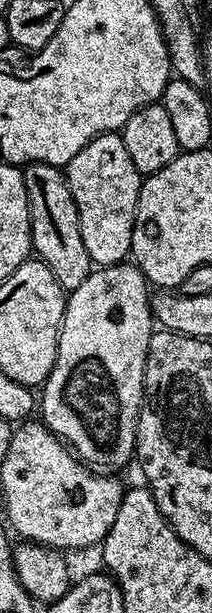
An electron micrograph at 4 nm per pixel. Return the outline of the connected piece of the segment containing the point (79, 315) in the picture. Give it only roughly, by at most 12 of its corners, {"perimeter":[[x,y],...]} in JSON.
{"perimeter":[[132,261],[65,300],[39,419],[82,463],[137,446],[151,284]]}

